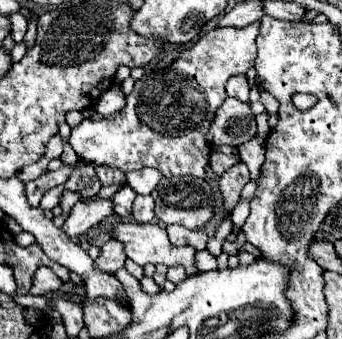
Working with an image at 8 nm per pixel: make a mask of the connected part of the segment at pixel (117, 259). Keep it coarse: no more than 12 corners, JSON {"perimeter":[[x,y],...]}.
{"perimeter":[[109,240],[101,246],[95,264],[115,274],[123,262],[125,246]]}

